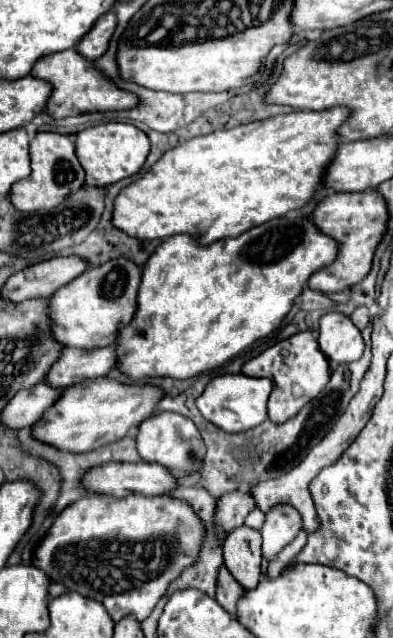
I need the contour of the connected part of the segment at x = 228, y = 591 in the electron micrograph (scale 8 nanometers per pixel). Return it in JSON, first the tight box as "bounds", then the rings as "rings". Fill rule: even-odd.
{"bounds":[216,567,244,617],"rings":[[[226,567],[220,569],[220,575],[218,575],[218,595],[216,595],[216,601],[230,613],[236,617],[236,607],[238,607],[238,601],[242,599],[244,595],[244,589],[238,585],[238,581],[234,581],[234,577],[226,571]]]}

